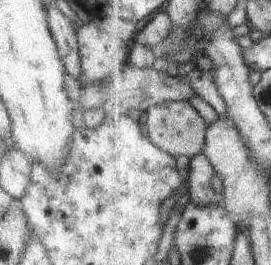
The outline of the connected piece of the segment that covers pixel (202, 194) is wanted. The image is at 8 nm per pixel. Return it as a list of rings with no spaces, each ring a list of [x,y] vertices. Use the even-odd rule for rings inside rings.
[[[204,152],[198,154],[191,160],[191,167],[188,181],[191,200],[199,206],[225,206],[225,198],[217,196],[213,188],[216,168],[208,156]]]

